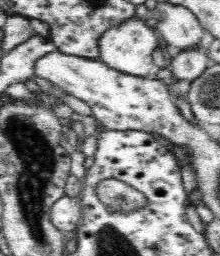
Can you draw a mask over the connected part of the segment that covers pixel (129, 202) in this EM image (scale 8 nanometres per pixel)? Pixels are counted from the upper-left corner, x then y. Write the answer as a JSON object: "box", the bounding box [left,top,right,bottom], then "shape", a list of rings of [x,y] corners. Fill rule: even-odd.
{"box":[95,179,149,213],"shape":[[[102,179],[95,188],[101,205],[111,213],[133,213],[149,205],[147,196],[119,179]]]}

